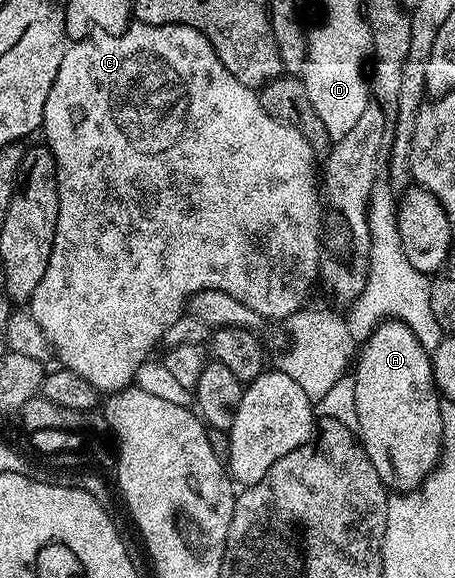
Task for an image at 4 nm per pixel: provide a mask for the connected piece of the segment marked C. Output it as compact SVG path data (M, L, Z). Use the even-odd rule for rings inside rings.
M134 23L123 33L94 33L83 41L67 44L52 91L48 91L48 103L44 103L41 132L46 133L44 144L52 151L56 163L58 218L52 255L44 279L40 279L40 287L36 287L29 299L28 312L50 340L56 361L58 357L57 364L92 383L99 394L117 393L133 382L136 367L153 354L150 352L154 344L161 342L168 327L184 314L186 302L201 289L224 291L224 295L232 295L232 299L240 299L244 307L256 311L259 319L271 317L278 322L307 304L306 296L314 285L318 260L322 257L323 202L320 200L320 169L317 164L314 166L316 154L296 127L276 120L260 107L258 93L240 83L240 79L220 63L210 40L200 31L187 25Z

